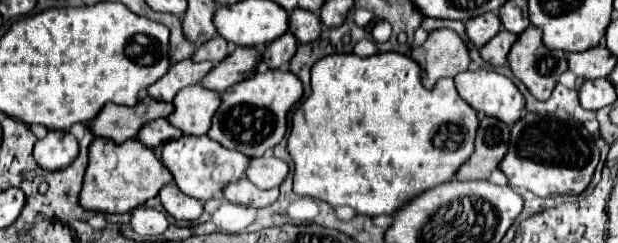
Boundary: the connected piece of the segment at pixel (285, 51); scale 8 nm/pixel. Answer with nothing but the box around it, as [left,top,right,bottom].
[262,32,298,70]

